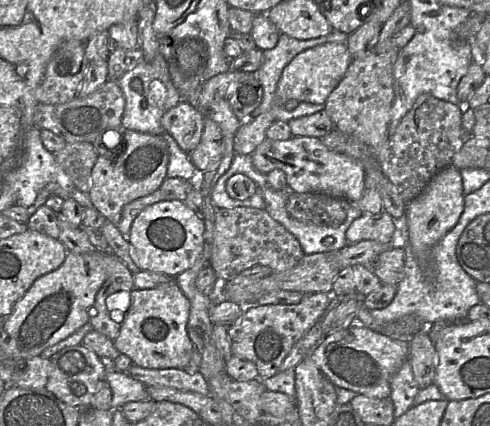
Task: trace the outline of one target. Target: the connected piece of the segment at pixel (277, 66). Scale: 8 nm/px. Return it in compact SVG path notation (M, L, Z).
M333 30L325 36L321 36L314 39L308 39L308 40L300 40L300 39L290 37L286 34L280 33L276 46L270 50L263 51L262 65L256 72L254 72L256 73L256 76L263 88L263 98L260 105L251 113L248 119L253 119L254 117L257 117L262 113L270 111L274 116L274 119L289 122L291 119L310 115L321 110L325 110L324 104L312 104L308 102L300 102L298 106L291 111L286 110L283 106L276 106L274 104L274 94L277 88L277 84L282 75L284 68L291 62L291 60L296 55L298 55L302 51L329 42L343 43L347 45L347 38L348 38L348 34L342 33L337 30Z

